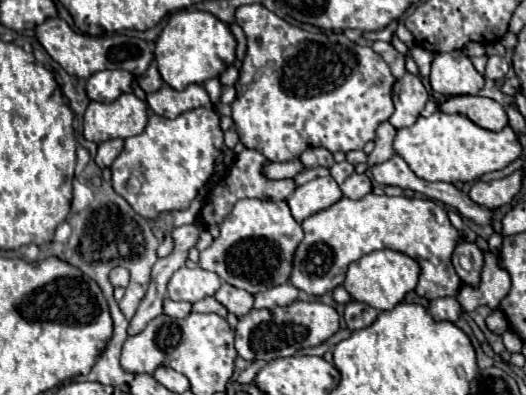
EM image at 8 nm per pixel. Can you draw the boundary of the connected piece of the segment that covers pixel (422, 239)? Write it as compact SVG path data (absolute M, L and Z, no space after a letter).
M368 194L362 200L342 198L302 222L304 240L298 244L290 284L308 296L324 296L344 282L348 264L374 250L396 250L412 256L420 264L416 294L428 300L456 296L462 280L454 272L450 256L458 242L458 230L450 224L446 210L424 198L390 198Z

